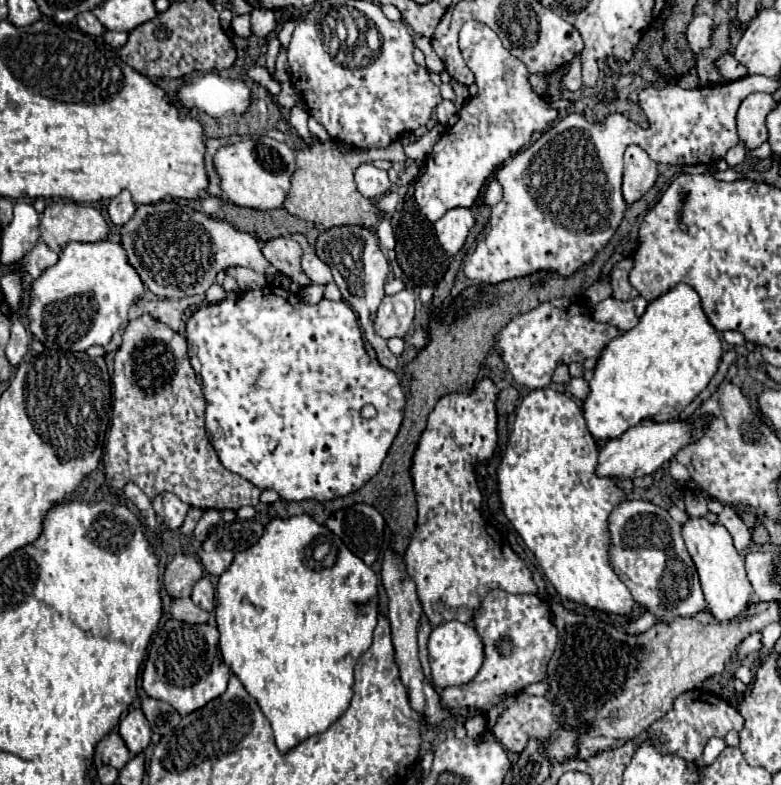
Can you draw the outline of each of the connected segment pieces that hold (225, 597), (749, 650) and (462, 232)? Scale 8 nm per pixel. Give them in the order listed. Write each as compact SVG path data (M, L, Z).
M307 514L291 516L287 520L279 520L279 518L271 520L267 524L265 536L261 536L261 540L253 548L239 552L235 556L233 564L221 574L219 584L217 584L217 608L215 608L217 628L221 634L221 638L219 638L221 656L223 656L225 664L231 668L231 672L241 680L245 690L255 698L255 702L259 704L265 718L271 722L271 728L275 734L275 744L277 744L279 752L289 752L297 744L307 740L309 736L325 732L333 724L333 720L337 720L337 716L341 716L341 712L345 712L345 708L349 706L351 690L353 690L355 662L369 650L369 646L373 642L373 630L377 626L377 604L375 604L377 586L379 586L379 580L377 580L375 572L363 560L353 556L353 552L349 552L349 548L345 548L345 544L341 540L337 540L337 536L333 536L333 532L329 532L329 528L317 524Z
M753 632L753 634L749 634L741 644L739 644L739 648L737 648L737 656L735 658L745 658L745 656L749 656L749 654L755 654L755 652L759 652L761 650L761 632Z
M453 208L441 220L435 222L435 234L441 248L447 254L457 254L465 244L469 230L473 228L475 218L469 208Z

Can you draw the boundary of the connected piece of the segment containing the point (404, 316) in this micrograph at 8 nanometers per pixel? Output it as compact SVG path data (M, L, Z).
M401 290L395 296L385 296L377 310L375 332L381 338L405 338L413 324L415 300L411 290Z

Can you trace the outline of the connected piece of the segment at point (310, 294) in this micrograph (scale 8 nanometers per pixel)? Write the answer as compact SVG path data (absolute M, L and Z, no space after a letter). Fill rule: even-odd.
M311 285L302 292L302 299L308 304L318 304L324 297L325 286L322 285Z

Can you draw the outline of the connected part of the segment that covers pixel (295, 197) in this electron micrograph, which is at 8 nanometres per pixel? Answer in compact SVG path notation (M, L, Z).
M315 136L315 146L303 146L297 152L297 166L299 170L293 174L291 190L285 200L285 210L301 220L311 220L315 228L327 232L335 226L363 226L375 228L377 226L377 208L373 200L367 200L359 194L355 180L353 180L353 162L365 162L365 156L379 156L369 150L353 150L341 154L335 150L333 142L321 142Z

